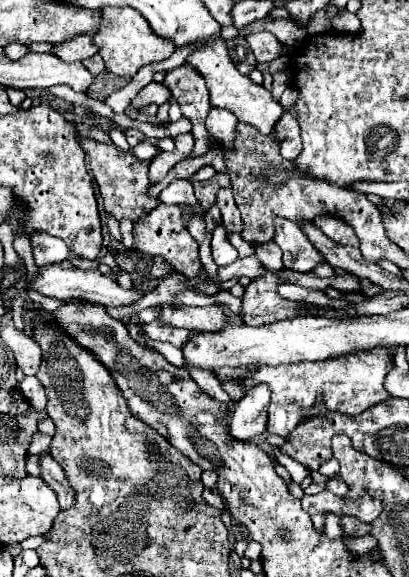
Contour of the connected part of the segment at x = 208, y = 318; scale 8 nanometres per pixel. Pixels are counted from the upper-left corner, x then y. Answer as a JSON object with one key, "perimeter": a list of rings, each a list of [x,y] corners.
{"perimeter":[[[163,304],[161,306],[161,322],[187,328],[193,332],[221,332],[229,326],[227,314],[219,306],[207,306],[207,308],[173,308]]]}

